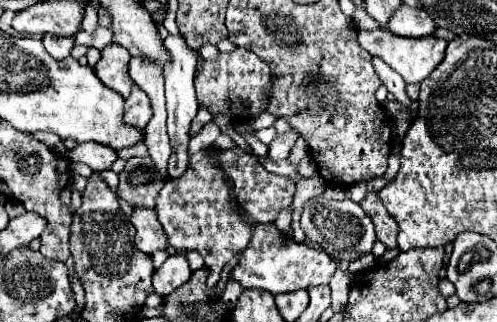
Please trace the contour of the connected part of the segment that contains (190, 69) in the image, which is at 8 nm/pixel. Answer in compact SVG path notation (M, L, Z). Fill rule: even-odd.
M168 36L166 38L166 48L172 54L170 66L164 68L164 78L166 78L166 108L168 108L168 138L172 146L172 154L168 160L168 176L170 178L180 178L188 170L188 142L190 142L190 122L194 120L198 112L198 100L194 92L194 76L196 76L196 56L194 52L186 46L184 38L178 36Z

